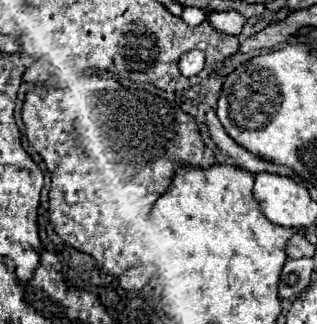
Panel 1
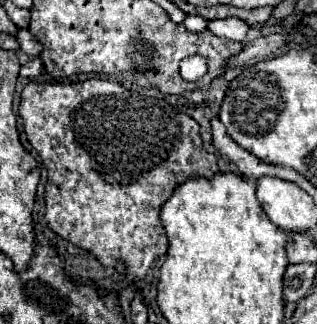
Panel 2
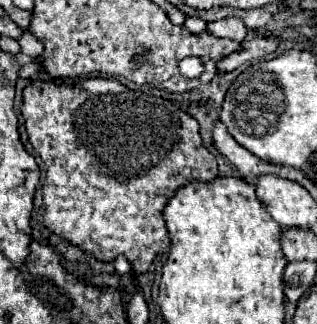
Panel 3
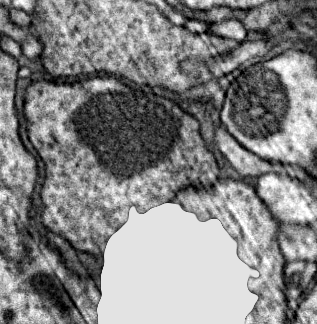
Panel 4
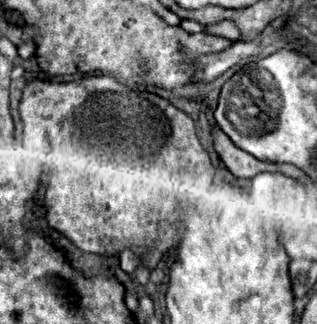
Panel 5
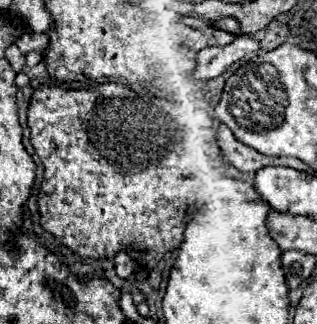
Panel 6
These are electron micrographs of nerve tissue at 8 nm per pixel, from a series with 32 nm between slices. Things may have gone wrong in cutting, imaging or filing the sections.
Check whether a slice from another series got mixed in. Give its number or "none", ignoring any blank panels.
none

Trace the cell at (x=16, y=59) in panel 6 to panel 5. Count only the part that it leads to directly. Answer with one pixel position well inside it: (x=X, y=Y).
(x=4, y=46)

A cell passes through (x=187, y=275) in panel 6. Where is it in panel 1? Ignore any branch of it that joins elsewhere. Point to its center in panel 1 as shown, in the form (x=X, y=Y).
(x=217, y=281)

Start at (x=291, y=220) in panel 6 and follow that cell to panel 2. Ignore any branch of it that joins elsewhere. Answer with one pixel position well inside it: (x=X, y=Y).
(x=302, y=248)

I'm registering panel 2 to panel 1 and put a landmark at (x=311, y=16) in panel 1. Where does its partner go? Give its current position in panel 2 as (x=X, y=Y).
(x=314, y=21)

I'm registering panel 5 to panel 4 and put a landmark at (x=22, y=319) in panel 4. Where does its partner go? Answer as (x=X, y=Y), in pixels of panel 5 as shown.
(x=28, y=320)

